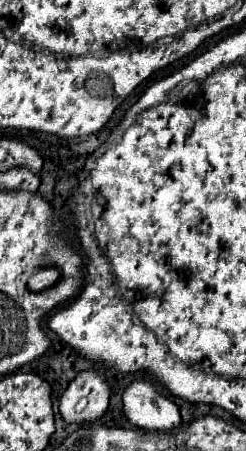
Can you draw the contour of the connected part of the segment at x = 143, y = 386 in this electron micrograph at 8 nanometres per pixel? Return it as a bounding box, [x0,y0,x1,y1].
[123,378,181,430]

